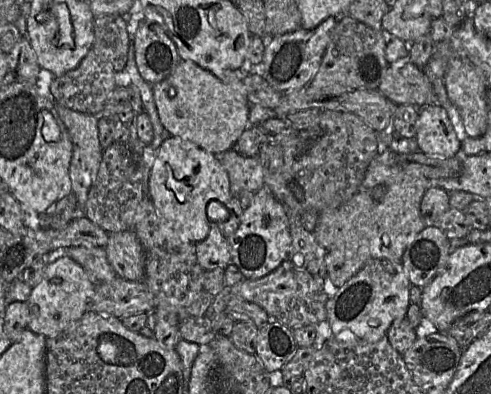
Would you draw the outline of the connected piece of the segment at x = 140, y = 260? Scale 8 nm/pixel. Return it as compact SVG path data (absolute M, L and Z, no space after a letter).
M133 230L109 233L105 251L118 277L128 281L143 281L144 250Z

